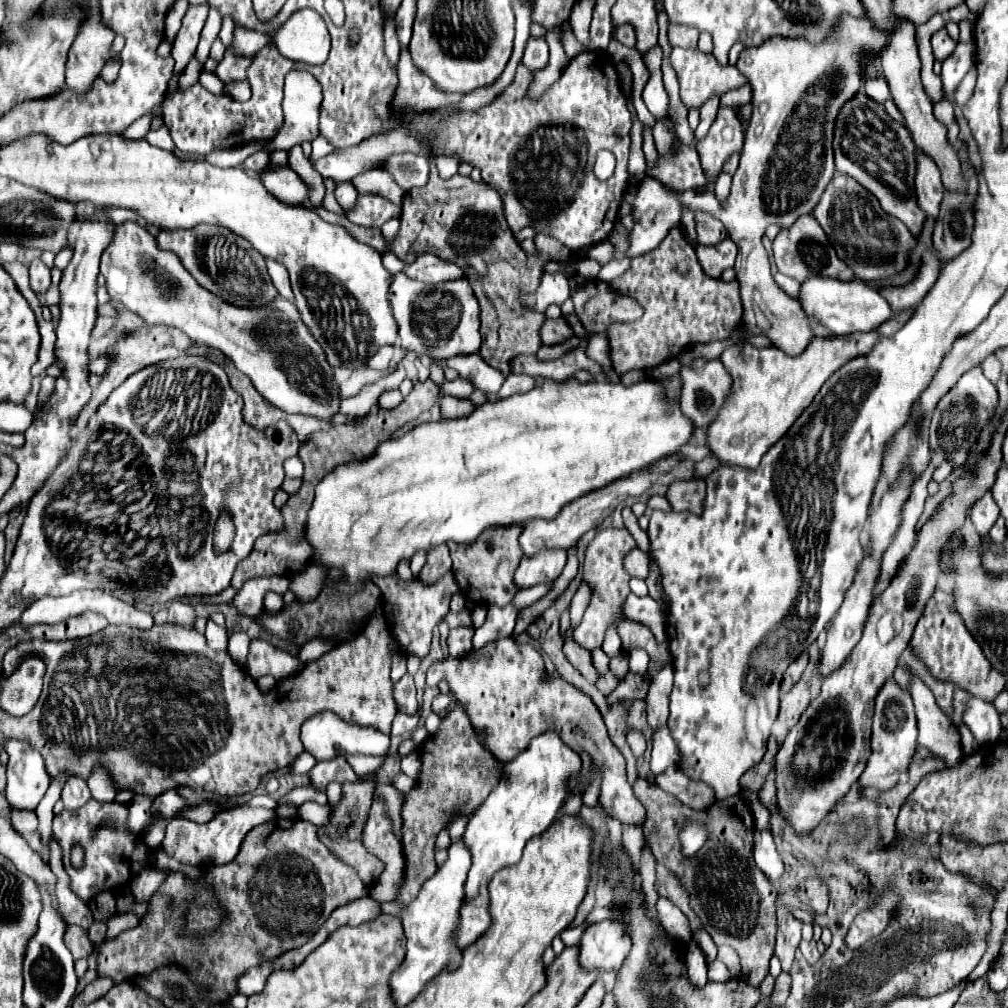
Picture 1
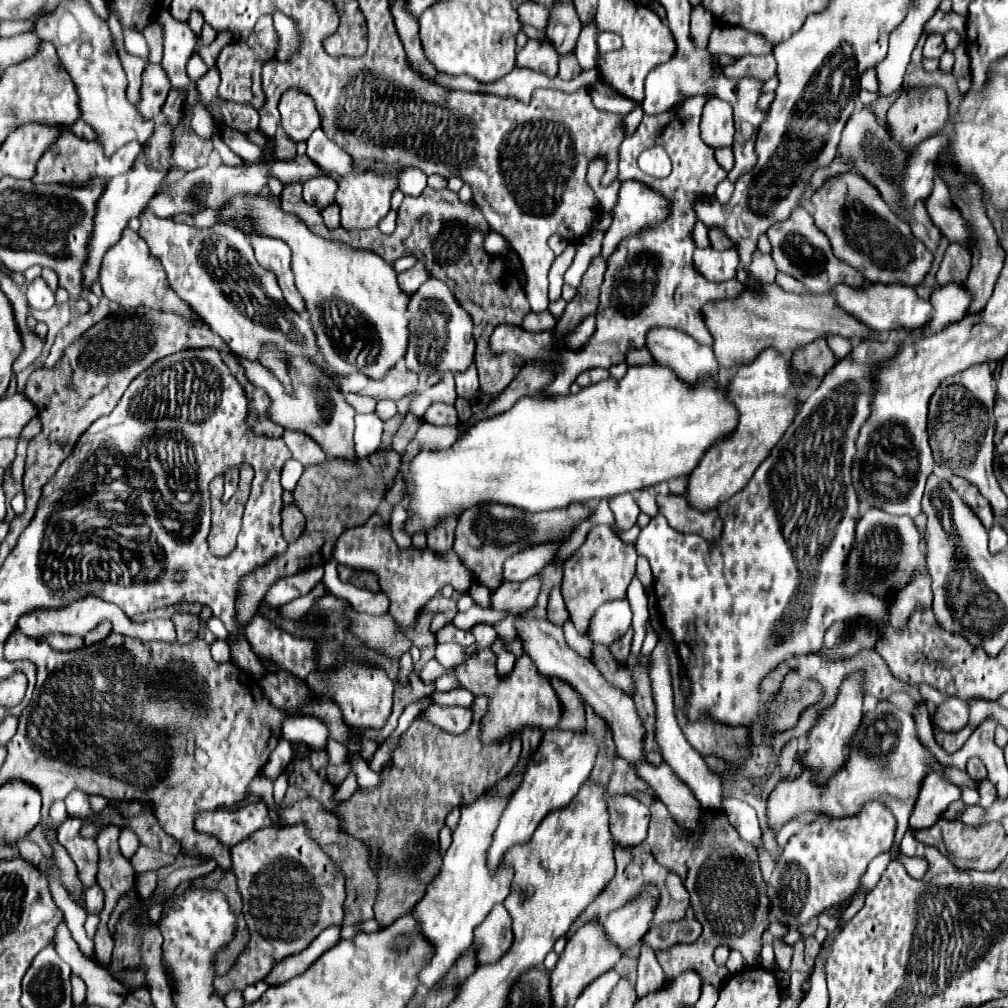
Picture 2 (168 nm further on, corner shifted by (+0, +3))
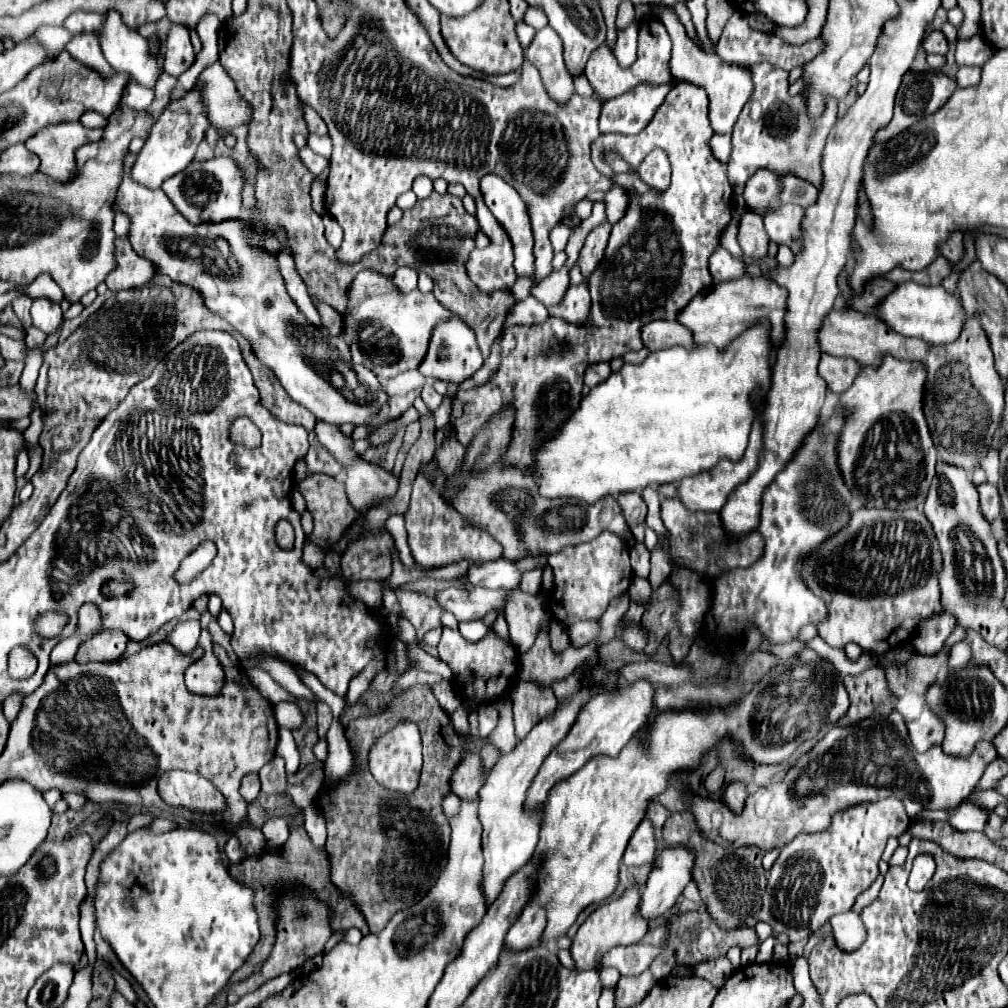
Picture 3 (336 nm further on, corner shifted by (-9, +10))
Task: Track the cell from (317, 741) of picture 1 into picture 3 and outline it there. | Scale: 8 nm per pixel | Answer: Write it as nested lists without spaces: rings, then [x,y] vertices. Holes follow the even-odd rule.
[[[278,702],[278,704],[274,704],[274,712],[276,712],[278,726],[288,728],[288,730],[298,730],[306,722],[302,712],[300,712],[300,708],[296,704],[292,704],[292,702]]]

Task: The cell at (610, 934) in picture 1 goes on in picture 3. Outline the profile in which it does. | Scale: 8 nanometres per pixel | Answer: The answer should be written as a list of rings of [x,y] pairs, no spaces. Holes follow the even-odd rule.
[[[682,846],[666,848],[650,870],[636,914],[648,922],[664,916],[678,902],[684,886],[690,882],[692,864],[692,854]]]

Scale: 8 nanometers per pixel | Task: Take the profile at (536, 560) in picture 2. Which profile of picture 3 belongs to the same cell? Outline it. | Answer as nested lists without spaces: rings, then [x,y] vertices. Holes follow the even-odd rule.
[[[502,556],[482,566],[470,566],[468,580],[470,584],[480,584],[484,588],[518,588],[522,574],[518,560]]]

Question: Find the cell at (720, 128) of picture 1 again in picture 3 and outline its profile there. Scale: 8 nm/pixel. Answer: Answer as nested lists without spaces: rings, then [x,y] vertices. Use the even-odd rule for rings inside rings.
[[[660,8],[660,20],[666,26],[670,38],[672,38],[672,72],[678,80],[686,80],[690,84],[702,86],[708,92],[710,98],[710,124],[716,134],[730,134],[738,122],[738,114],[744,108],[744,104],[752,96],[752,80],[748,76],[748,68],[744,66],[730,66],[720,56],[710,56],[706,52],[698,52],[698,48],[692,44],[692,40],[684,34],[684,24],[678,20],[676,12],[672,8]]]

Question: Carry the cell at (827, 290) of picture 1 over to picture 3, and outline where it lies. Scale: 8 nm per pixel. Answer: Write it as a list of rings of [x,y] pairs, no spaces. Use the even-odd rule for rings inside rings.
[[[914,282],[898,284],[898,288],[876,306],[876,314],[898,334],[922,338],[930,344],[952,342],[960,334],[964,322],[964,312],[954,294],[948,294],[942,286],[920,286]]]

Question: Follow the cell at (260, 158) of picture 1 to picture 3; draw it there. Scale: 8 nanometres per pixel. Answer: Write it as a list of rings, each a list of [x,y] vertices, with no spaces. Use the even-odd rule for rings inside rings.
[[[219,59],[206,66],[194,88],[202,92],[210,126],[230,130],[235,126],[249,124],[252,108],[237,92],[233,80],[222,68]]]

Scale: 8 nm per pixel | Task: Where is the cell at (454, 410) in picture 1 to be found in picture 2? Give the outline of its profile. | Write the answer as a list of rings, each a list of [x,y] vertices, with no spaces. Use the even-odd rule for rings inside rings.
[[[435,403],[431,405],[423,419],[427,423],[433,423],[433,425],[457,425],[459,419],[457,419],[457,411],[453,405],[445,405],[445,403]]]

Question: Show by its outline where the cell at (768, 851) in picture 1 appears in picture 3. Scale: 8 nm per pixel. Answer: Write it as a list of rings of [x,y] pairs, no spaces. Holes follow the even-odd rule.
[[[730,782],[726,792],[720,798],[732,812],[742,812],[746,802],[746,786],[742,782]]]

